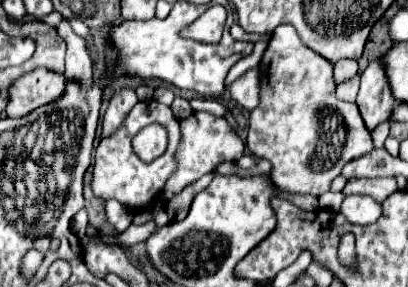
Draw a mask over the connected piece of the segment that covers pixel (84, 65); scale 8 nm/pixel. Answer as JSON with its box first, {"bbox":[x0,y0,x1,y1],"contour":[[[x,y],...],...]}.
{"bbox":[56,20,92,85],"contour":[[[63,20],[56,30],[60,33],[60,37],[66,41],[68,51],[66,51],[66,71],[64,75],[68,79],[76,79],[82,85],[92,85],[92,59],[88,55],[86,43],[82,37],[78,37],[73,32],[70,23]]]}

